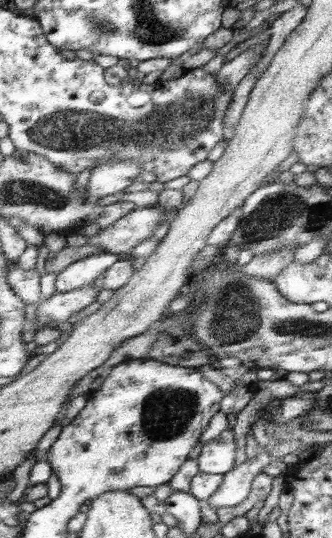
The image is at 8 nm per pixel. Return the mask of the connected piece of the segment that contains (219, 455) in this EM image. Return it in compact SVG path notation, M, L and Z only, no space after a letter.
M232 429L203 445L197 463L201 472L225 475L235 467L237 443Z

